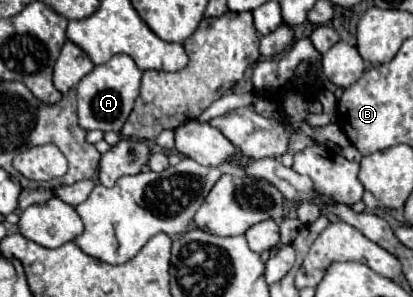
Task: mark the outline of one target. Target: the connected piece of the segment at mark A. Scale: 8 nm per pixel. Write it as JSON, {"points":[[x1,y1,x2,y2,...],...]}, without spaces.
{"points":[[117,54,109,62,99,64,93,68,91,74,87,74,77,84,77,106,79,106,79,126,85,130,103,130,103,132,121,132,137,96,139,96,139,84,141,84,141,70,137,68,135,60,127,54]]}

